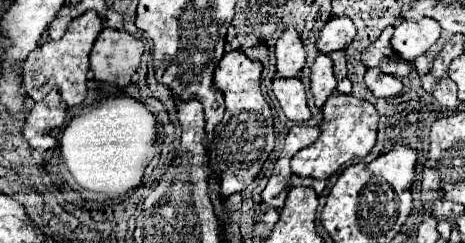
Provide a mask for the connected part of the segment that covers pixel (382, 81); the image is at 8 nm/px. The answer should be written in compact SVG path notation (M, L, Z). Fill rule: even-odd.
M368 68L364 82L374 92L374 96L382 96L382 98L400 94L400 86L402 86L402 82L396 76L382 74L378 68Z

